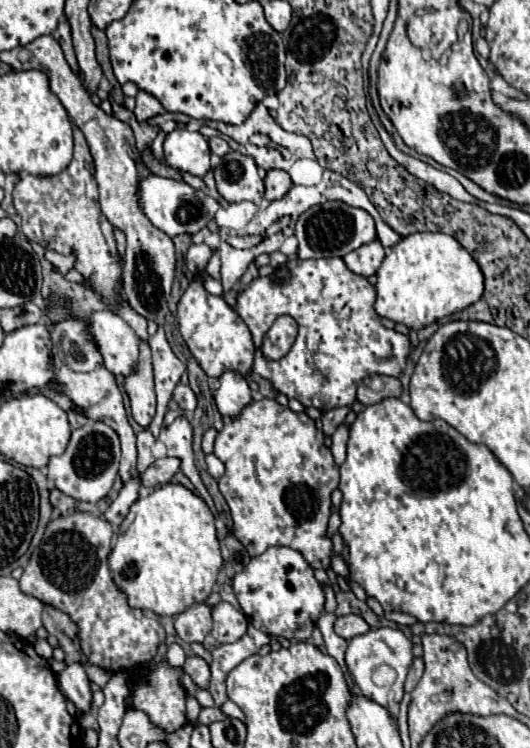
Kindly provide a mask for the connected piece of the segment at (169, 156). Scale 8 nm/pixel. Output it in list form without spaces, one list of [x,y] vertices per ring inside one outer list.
[[[186,129],[168,133],[164,155],[170,167],[192,173],[196,177],[204,177],[212,169],[210,147],[206,137],[202,137],[200,133],[192,133]]]

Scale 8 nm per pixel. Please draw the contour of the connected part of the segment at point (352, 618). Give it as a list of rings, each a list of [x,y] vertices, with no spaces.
[[[344,615],[336,619],[336,633],[346,641],[350,641],[356,635],[364,635],[366,631],[368,631],[368,623],[358,615]]]

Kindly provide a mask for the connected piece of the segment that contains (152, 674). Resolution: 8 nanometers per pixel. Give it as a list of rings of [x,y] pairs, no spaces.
[[[166,661],[150,665],[144,677],[138,677],[138,681],[134,683],[134,697],[130,697],[128,707],[138,707],[142,711],[148,713],[150,721],[156,723],[158,727],[162,727],[164,731],[176,731],[178,727],[182,727],[186,723],[186,693],[182,691],[182,687],[178,685],[178,677],[182,675],[182,669],[172,669],[168,667]]]

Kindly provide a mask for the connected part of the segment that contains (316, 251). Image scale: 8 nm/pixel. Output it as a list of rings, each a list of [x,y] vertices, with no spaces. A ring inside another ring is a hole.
[[[326,201],[322,205],[310,207],[300,215],[296,223],[296,239],[298,239],[298,257],[300,259],[320,259],[320,257],[344,257],[350,251],[370,243],[376,239],[374,219],[364,211],[350,207],[342,201]]]

